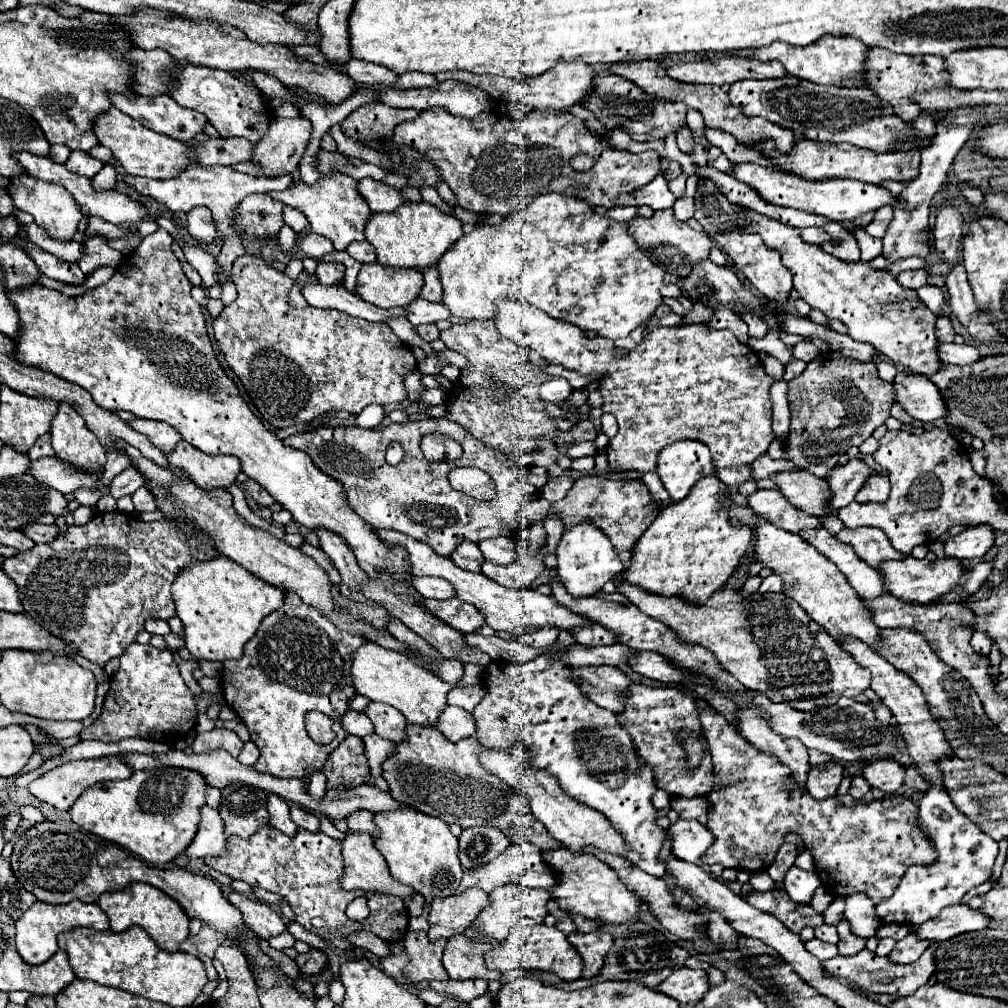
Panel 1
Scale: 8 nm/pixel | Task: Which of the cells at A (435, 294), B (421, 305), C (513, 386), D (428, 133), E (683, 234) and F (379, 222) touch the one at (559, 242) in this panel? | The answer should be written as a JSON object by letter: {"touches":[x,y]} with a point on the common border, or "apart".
{"A":{"touches":[440,282]},"B":{"touches":[447,306]},"C":{"touches":[479,319]},"D":{"touches":[552,192]},"E":{"touches":[648,255]},"F":{"touches":[440,257]}}

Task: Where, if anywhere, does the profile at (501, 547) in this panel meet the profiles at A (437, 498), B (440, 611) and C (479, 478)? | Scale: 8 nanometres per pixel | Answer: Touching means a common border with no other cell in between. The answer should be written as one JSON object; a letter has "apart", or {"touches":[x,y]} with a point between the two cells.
{"A":{"touches":[496,537]},"B":"apart","C":"apart"}

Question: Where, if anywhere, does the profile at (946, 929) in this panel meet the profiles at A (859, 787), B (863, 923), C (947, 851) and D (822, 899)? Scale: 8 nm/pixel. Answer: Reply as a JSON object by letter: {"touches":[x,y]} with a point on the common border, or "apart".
{"A":"apart","B":"apart","C":{"touches":[938,914]},"D":"apart"}

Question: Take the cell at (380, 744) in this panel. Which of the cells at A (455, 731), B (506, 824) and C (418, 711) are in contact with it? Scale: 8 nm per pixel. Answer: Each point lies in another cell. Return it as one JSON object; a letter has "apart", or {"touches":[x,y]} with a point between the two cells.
{"A":"apart","B":{"touches":[382,769]},"C":"apart"}

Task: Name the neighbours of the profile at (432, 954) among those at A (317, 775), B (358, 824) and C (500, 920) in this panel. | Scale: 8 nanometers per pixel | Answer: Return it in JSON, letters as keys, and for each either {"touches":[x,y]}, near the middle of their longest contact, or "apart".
{"A":"apart","B":"apart","C":"apart"}

